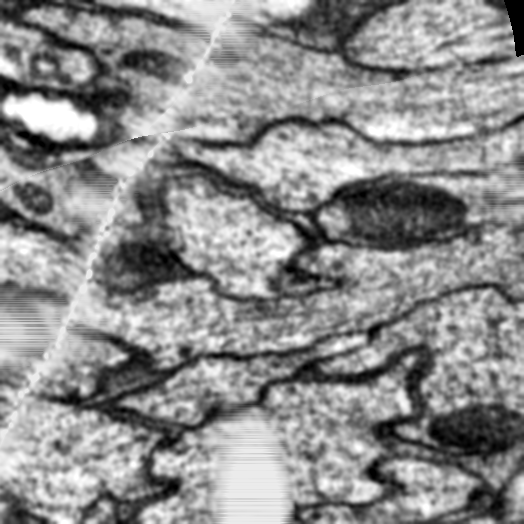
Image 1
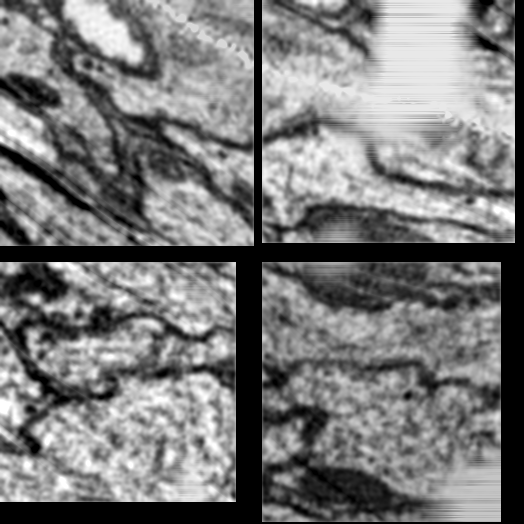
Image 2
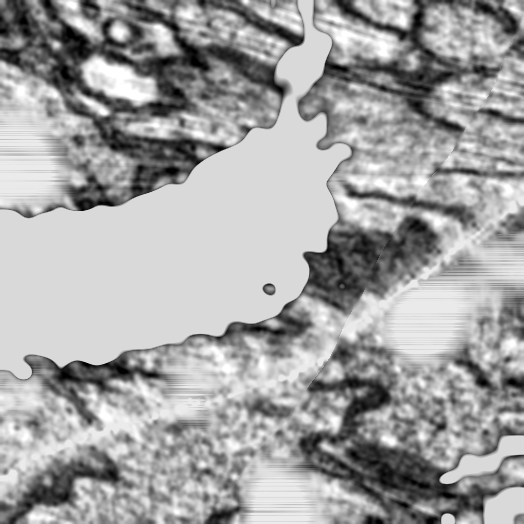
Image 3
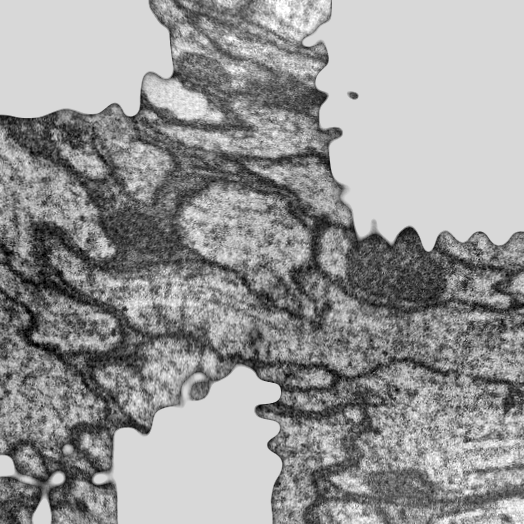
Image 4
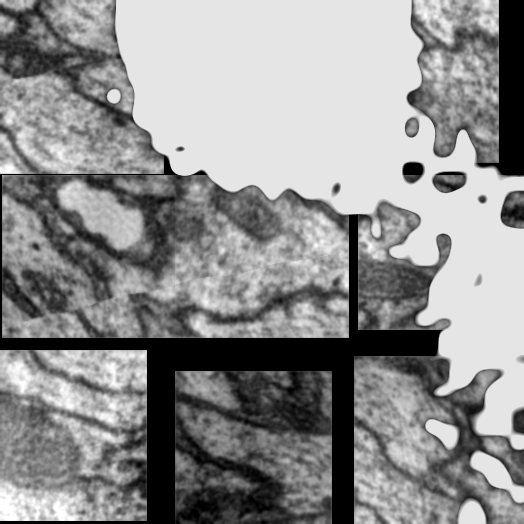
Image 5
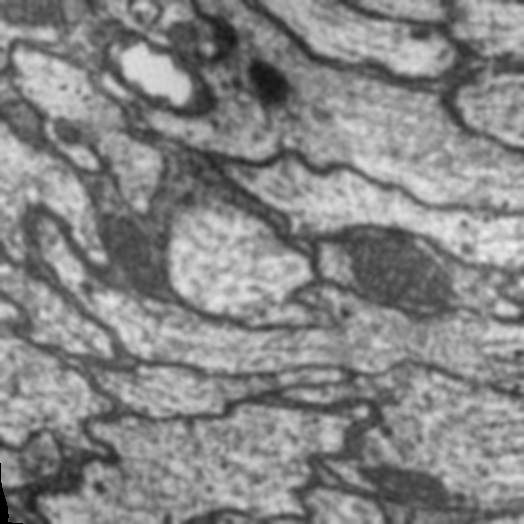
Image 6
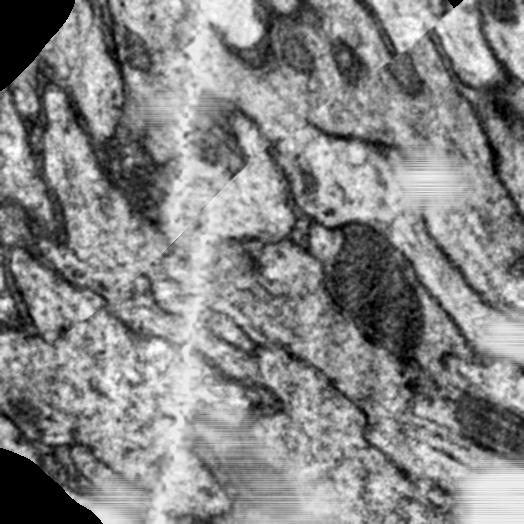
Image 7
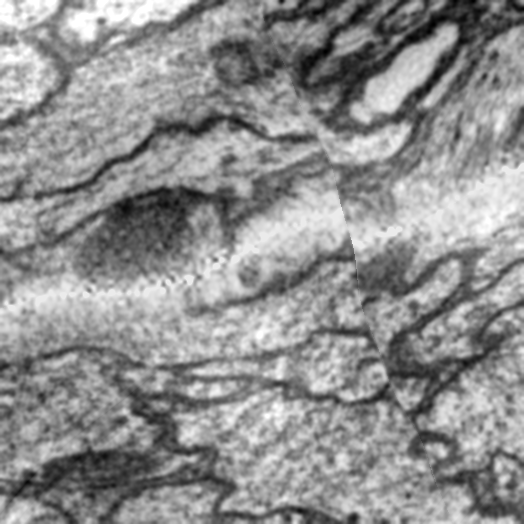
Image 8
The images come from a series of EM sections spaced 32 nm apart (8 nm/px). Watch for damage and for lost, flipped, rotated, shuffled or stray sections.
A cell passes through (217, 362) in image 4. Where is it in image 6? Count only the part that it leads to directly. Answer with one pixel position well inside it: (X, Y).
(157, 391)

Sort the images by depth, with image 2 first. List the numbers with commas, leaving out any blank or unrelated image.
2, 7, 5, 1, 3, 8, 6, 4

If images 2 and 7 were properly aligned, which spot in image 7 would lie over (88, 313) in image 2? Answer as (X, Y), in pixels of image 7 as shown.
(69, 265)

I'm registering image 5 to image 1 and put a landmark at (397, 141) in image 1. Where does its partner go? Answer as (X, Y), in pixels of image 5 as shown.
(56, 369)

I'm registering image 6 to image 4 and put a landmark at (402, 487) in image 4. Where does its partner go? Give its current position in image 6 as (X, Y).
(413, 490)

